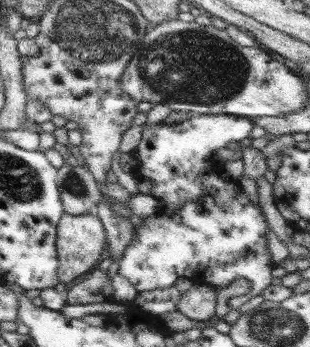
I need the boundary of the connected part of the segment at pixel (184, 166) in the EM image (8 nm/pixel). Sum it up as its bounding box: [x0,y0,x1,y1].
[113,114,274,310]

